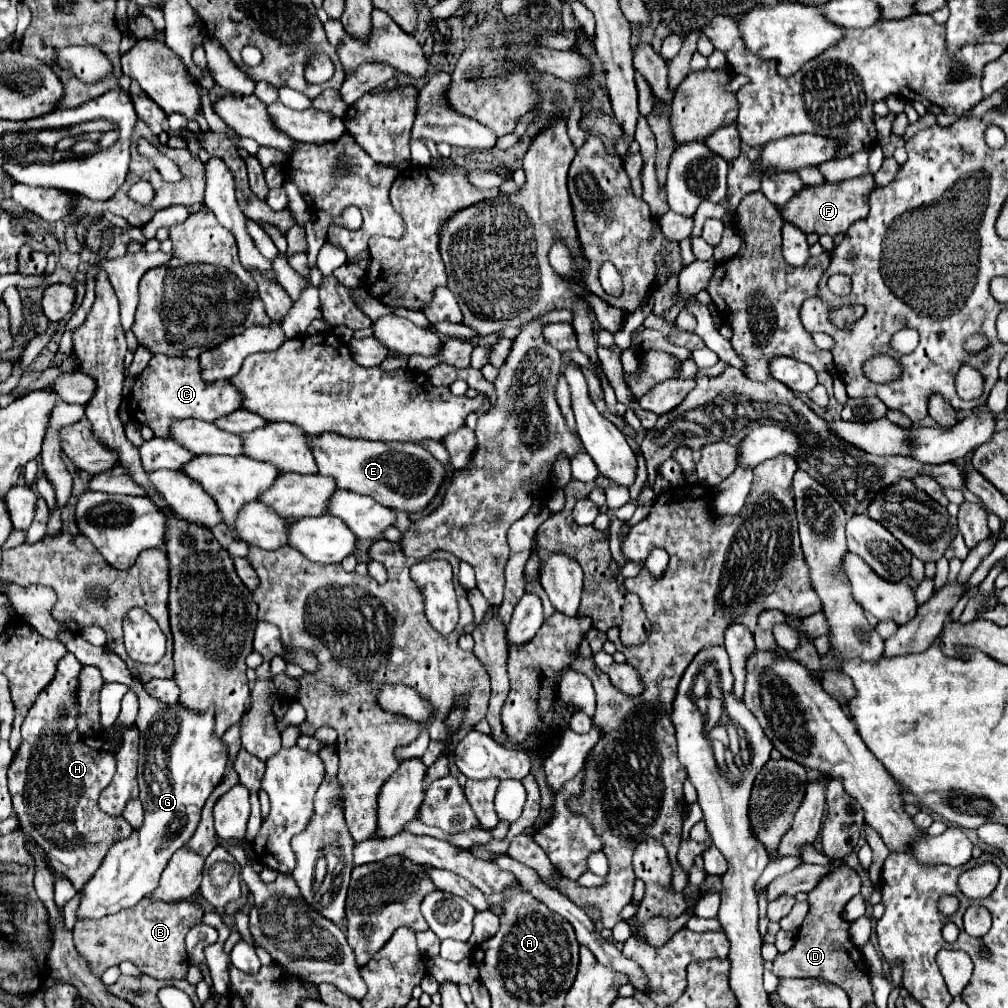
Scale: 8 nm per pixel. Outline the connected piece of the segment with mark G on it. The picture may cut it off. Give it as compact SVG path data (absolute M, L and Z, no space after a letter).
M70 630L58 632L58 640L80 658L82 664L100 668L106 682L126 682L130 690L138 696L138 716L136 728L140 730L140 766L138 766L138 784L140 784L140 802L144 806L144 822L132 836L112 844L104 856L94 878L82 888L84 896L78 908L78 920L84 918L102 918L106 914L116 914L130 904L130 878L160 878L168 860L176 850L180 850L196 832L200 822L200 812L212 790L224 776L226 770L226 744L212 736L214 720L212 712L194 714L188 712L182 704L160 704L146 694L140 680L132 674L124 678L126 664L120 656L108 652L104 646L92 646L80 634Z

